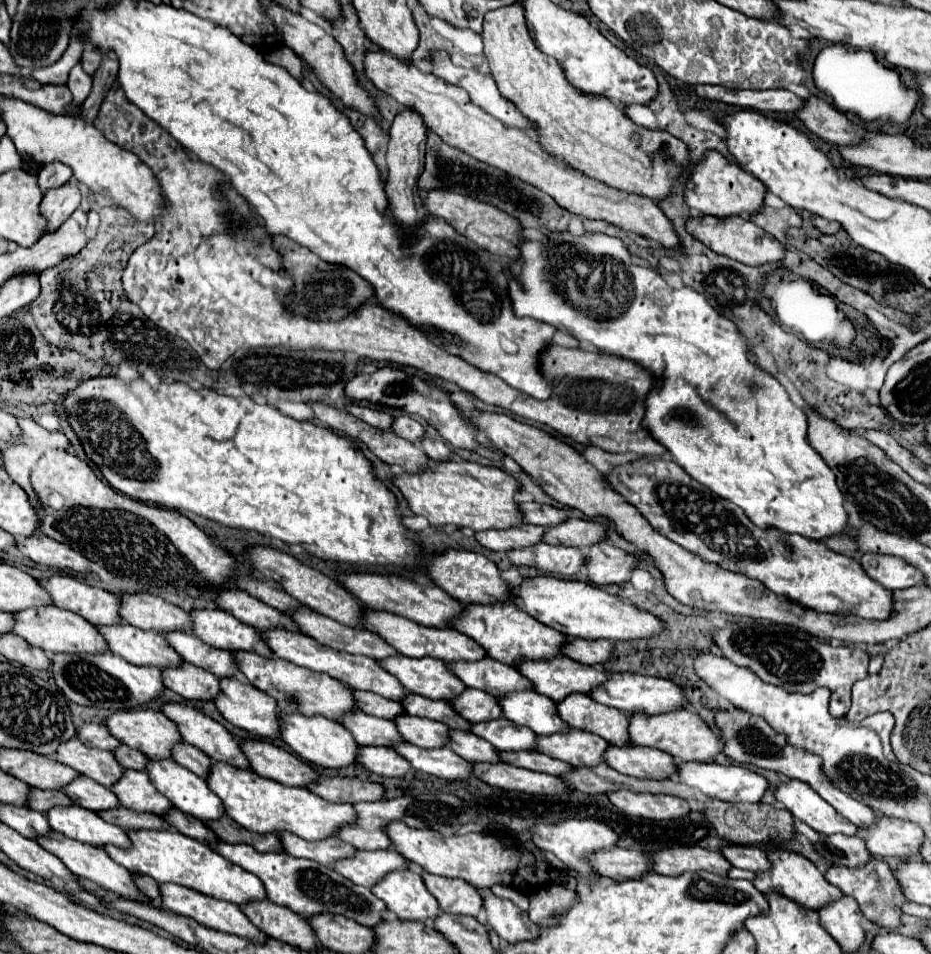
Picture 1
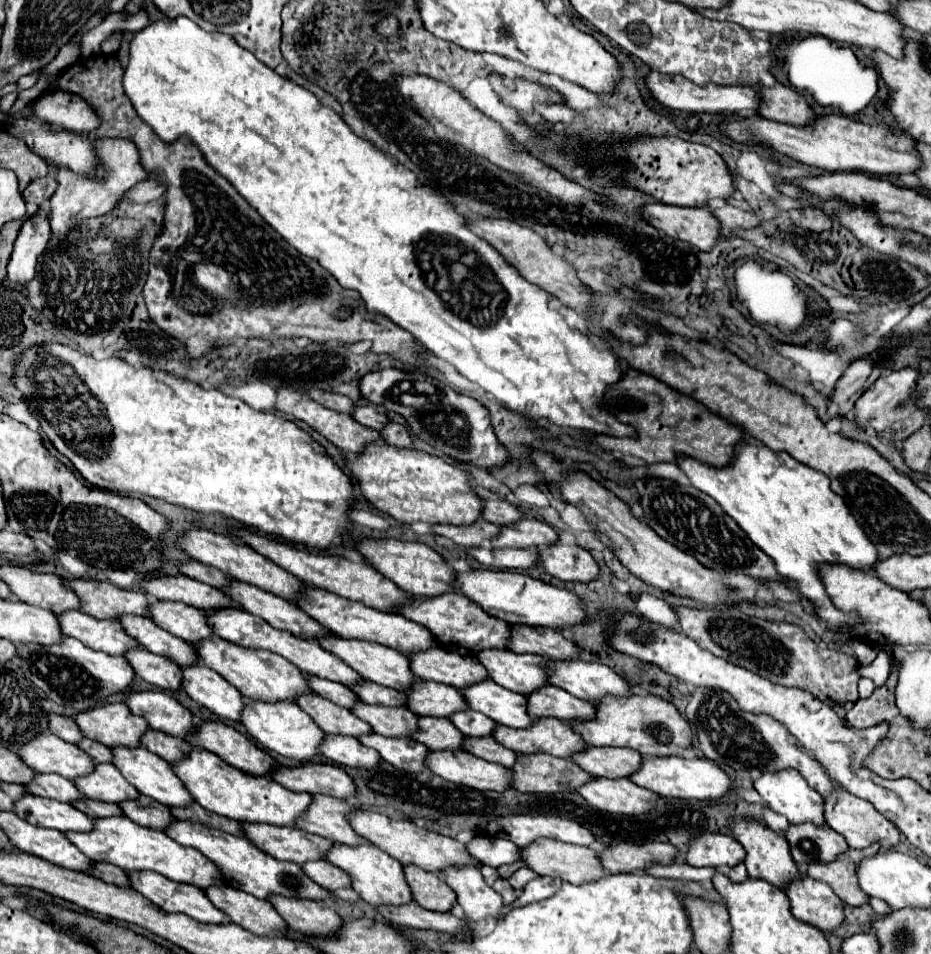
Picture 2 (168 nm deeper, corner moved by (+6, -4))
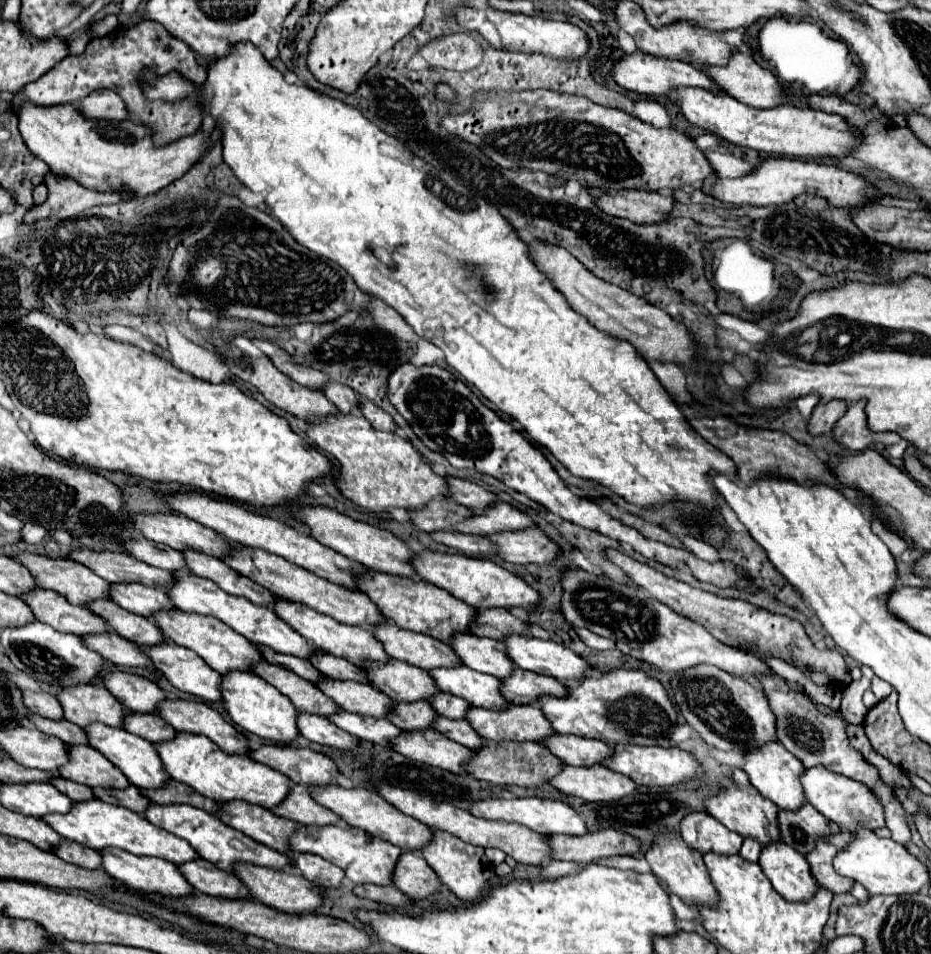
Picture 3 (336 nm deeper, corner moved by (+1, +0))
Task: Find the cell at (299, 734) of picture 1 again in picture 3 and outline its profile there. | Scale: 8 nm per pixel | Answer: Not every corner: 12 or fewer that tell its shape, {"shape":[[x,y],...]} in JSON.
{"shape":[[249,671],[221,675],[229,717],[273,743],[299,735],[299,711]]}

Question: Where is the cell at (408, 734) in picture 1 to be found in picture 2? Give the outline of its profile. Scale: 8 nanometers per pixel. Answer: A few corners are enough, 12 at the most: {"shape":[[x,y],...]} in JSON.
{"shape":[[358,703],[352,713],[384,737],[412,737],[418,715],[406,707]]}

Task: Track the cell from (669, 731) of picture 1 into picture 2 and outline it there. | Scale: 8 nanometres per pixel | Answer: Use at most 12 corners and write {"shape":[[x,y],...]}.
{"shape":[[654,695],[598,703],[572,723],[588,745],[682,755],[692,729]]}

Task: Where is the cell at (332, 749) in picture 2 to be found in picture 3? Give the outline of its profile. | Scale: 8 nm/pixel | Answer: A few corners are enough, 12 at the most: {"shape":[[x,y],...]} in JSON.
{"shape":[[299,711],[299,731],[313,743],[353,749],[355,737],[321,715]]}

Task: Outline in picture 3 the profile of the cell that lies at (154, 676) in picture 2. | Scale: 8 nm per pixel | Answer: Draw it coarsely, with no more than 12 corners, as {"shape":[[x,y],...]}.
{"shape":[[113,631],[81,637],[115,665],[153,667],[147,655]]}

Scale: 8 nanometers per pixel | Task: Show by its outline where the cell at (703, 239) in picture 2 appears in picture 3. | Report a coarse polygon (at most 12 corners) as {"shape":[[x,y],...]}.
{"shape":[[625,189],[595,203],[605,215],[633,223],[667,219],[675,199]]}

